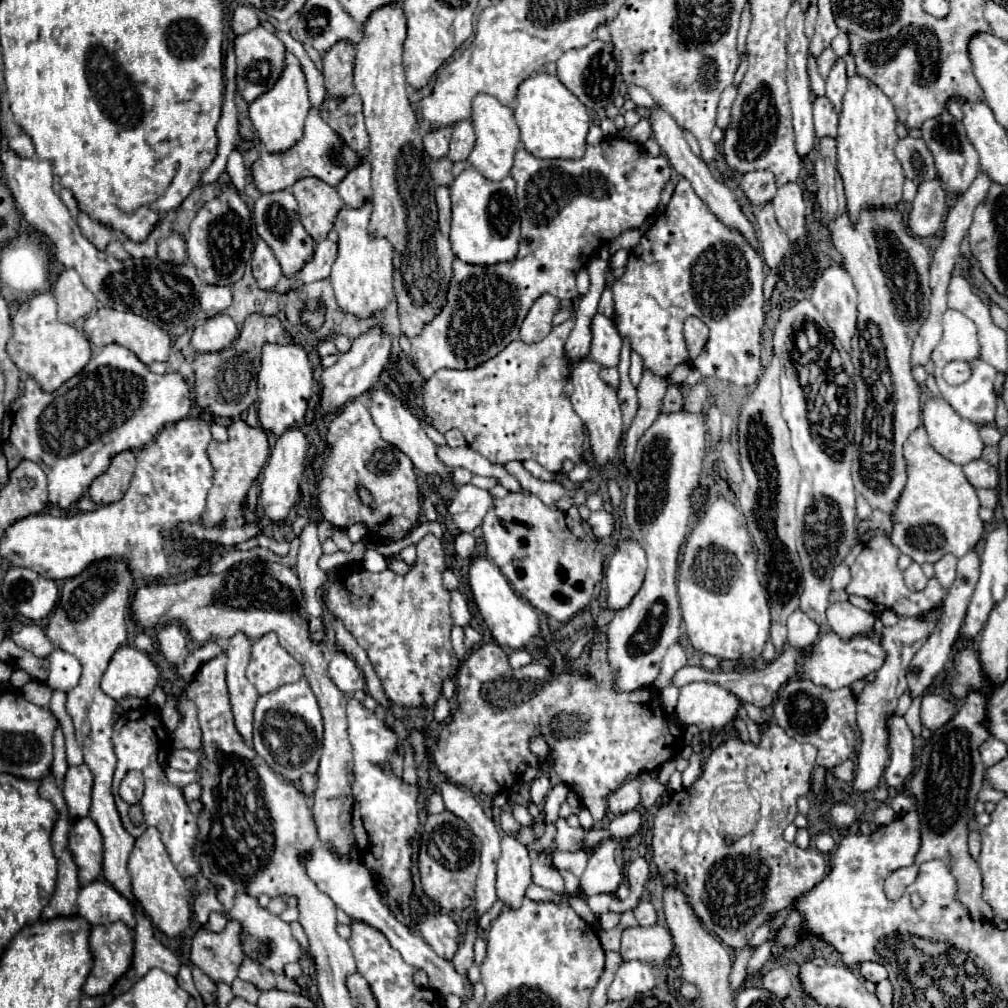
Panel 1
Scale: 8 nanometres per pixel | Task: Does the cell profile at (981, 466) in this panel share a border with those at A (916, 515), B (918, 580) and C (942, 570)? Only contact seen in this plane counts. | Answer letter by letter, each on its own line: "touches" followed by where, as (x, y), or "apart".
A: touches (968, 479)
B: apart
C: apart

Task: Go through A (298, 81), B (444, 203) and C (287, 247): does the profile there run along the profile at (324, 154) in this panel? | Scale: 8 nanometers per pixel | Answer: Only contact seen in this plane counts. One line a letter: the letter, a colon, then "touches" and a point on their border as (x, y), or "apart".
A: touches (294, 142)
B: apart
C: touches (275, 191)

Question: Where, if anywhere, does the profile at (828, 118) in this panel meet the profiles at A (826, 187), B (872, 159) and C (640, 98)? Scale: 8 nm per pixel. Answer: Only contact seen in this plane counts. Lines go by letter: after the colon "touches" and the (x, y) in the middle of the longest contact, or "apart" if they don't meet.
A: touches (826, 135)
B: touches (837, 124)
C: apart

